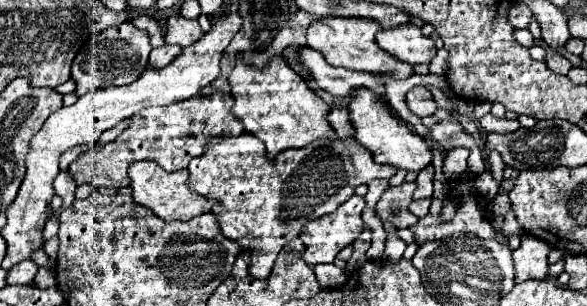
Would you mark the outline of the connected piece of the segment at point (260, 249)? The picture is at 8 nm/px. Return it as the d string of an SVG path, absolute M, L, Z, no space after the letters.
M252 134L214 138L206 146L206 152L194 158L188 166L190 186L202 196L210 200L218 200L218 206L212 210L212 214L218 214L218 226L222 234L238 242L242 250L250 252L252 262L250 262L248 274L258 280L266 280L270 276L276 256L290 240L294 240L300 234L306 222L334 212L336 206L346 202L360 184L368 184L374 178L390 180L396 174L396 168L376 164L372 160L370 150L366 150L364 146L358 146L354 138L348 138L348 140L338 138L332 142L316 140L304 148L280 152L276 160L268 160L264 154L266 154L264 144L258 142L258 138Z

